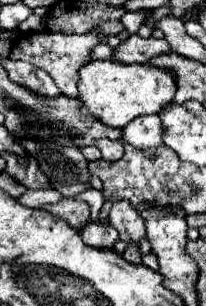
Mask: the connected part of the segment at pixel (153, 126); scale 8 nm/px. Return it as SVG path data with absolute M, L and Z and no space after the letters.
M141 116L131 120L123 128L123 140L135 148L157 148L163 144L161 140L161 120L159 116Z

